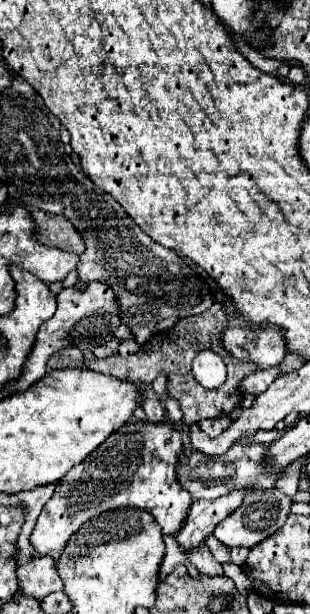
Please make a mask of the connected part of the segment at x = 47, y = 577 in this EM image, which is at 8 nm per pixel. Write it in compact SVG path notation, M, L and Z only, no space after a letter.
M37 556L31 562L17 568L17 578L25 596L45 598L51 592L63 590L63 580L57 572L57 560L51 556Z

